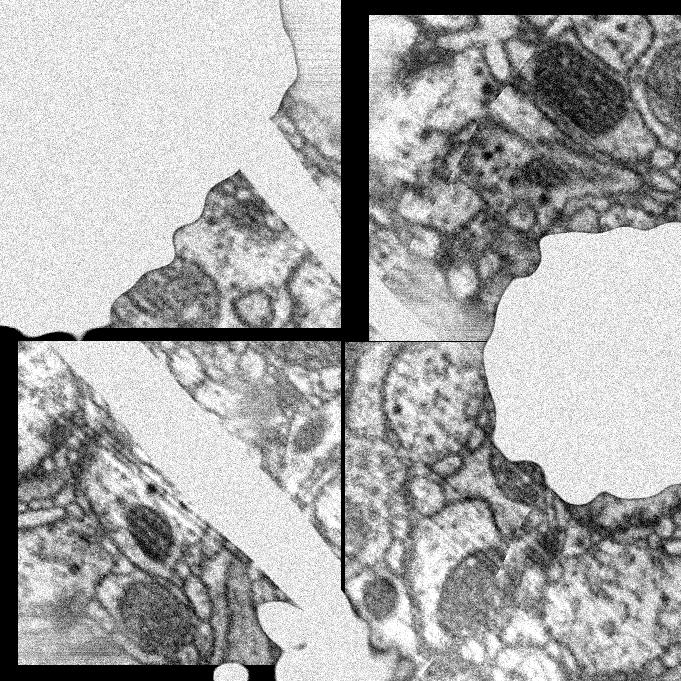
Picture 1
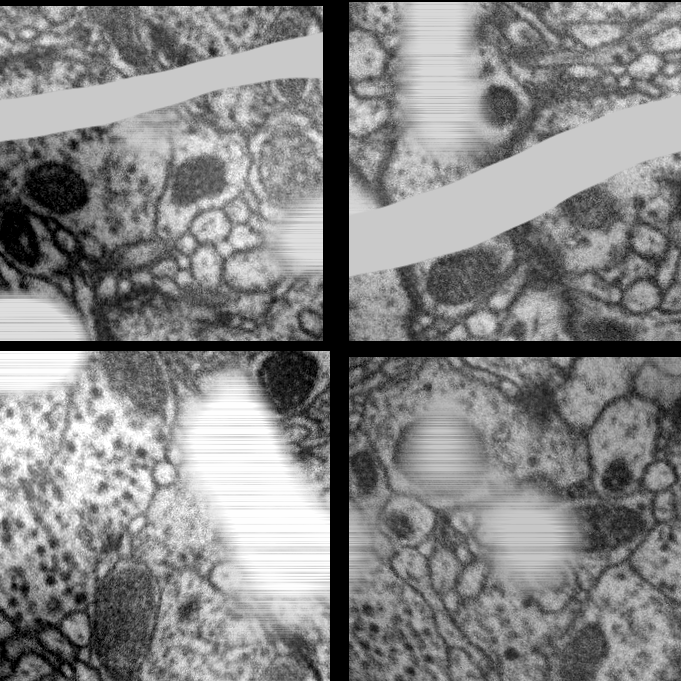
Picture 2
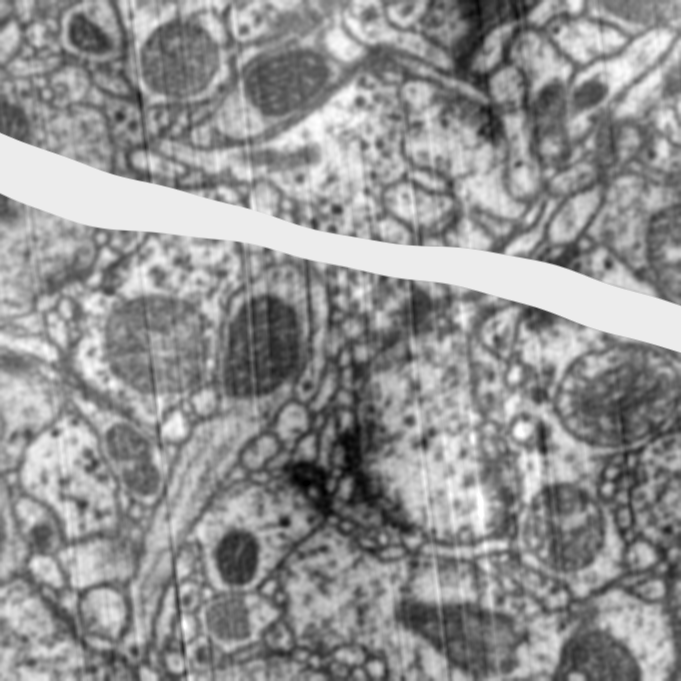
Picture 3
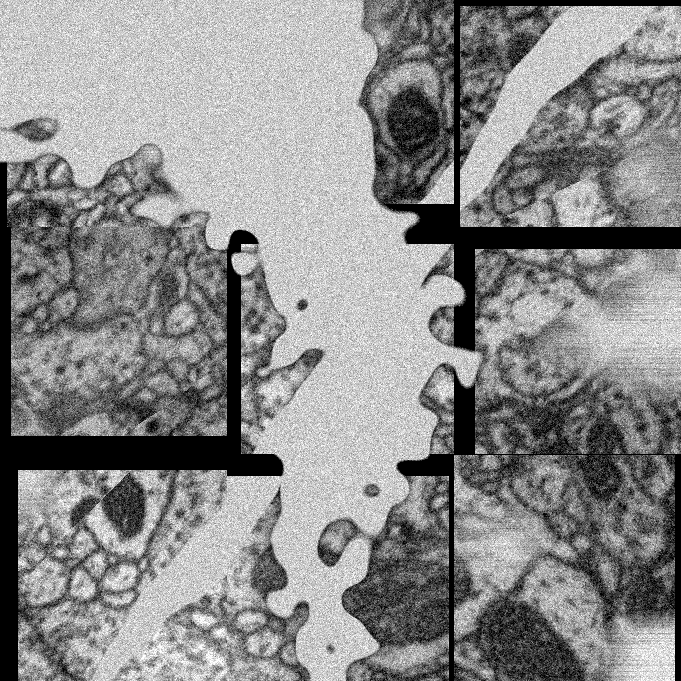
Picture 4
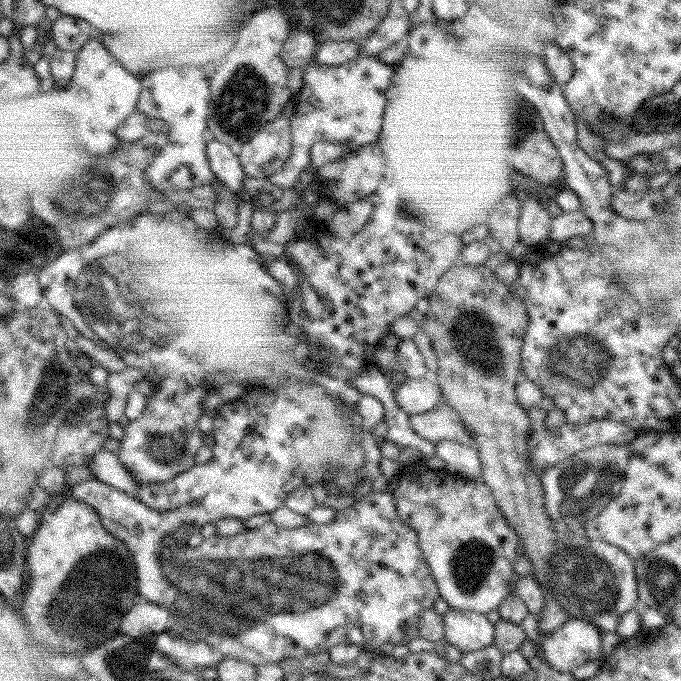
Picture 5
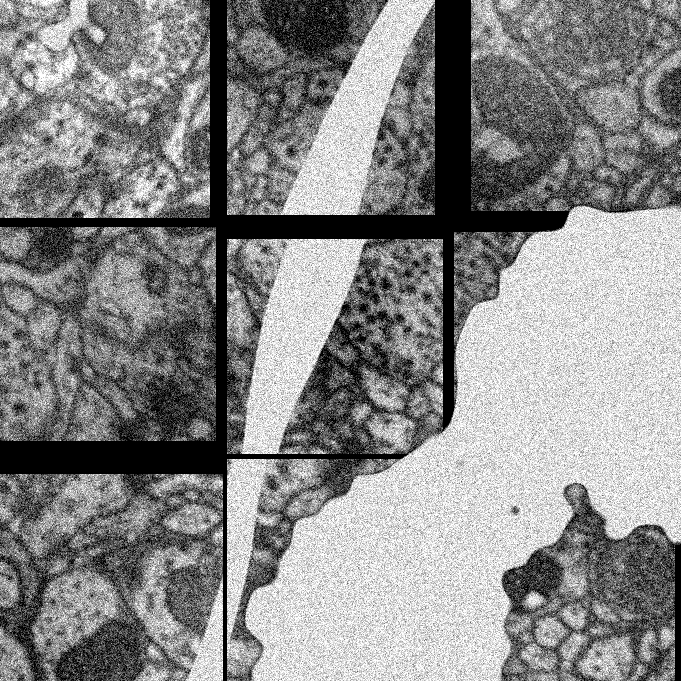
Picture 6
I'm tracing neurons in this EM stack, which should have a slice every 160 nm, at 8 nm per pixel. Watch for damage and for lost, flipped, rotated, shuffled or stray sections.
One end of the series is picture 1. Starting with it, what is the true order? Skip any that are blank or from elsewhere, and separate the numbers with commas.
1, 3, 5, 4, 6, 2

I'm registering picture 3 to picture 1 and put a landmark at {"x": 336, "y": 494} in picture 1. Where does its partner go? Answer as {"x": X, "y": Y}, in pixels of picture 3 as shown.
{"x": 109, "y": 517}

